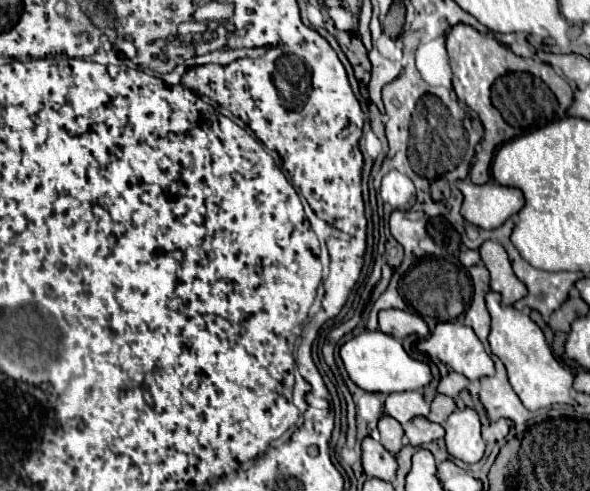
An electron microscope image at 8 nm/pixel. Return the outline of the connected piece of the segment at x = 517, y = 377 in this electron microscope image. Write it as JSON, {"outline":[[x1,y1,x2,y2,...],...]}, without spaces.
{"outline":[[498,292,486,294,486,306,492,316,492,330,488,336,492,352,504,362,508,370,508,380,518,394,520,402,528,410,540,410,552,404,574,404,570,394,572,388,571,370,554,358,549,344,544,340,542,330,532,322,532,318,514,306,502,306]]}

